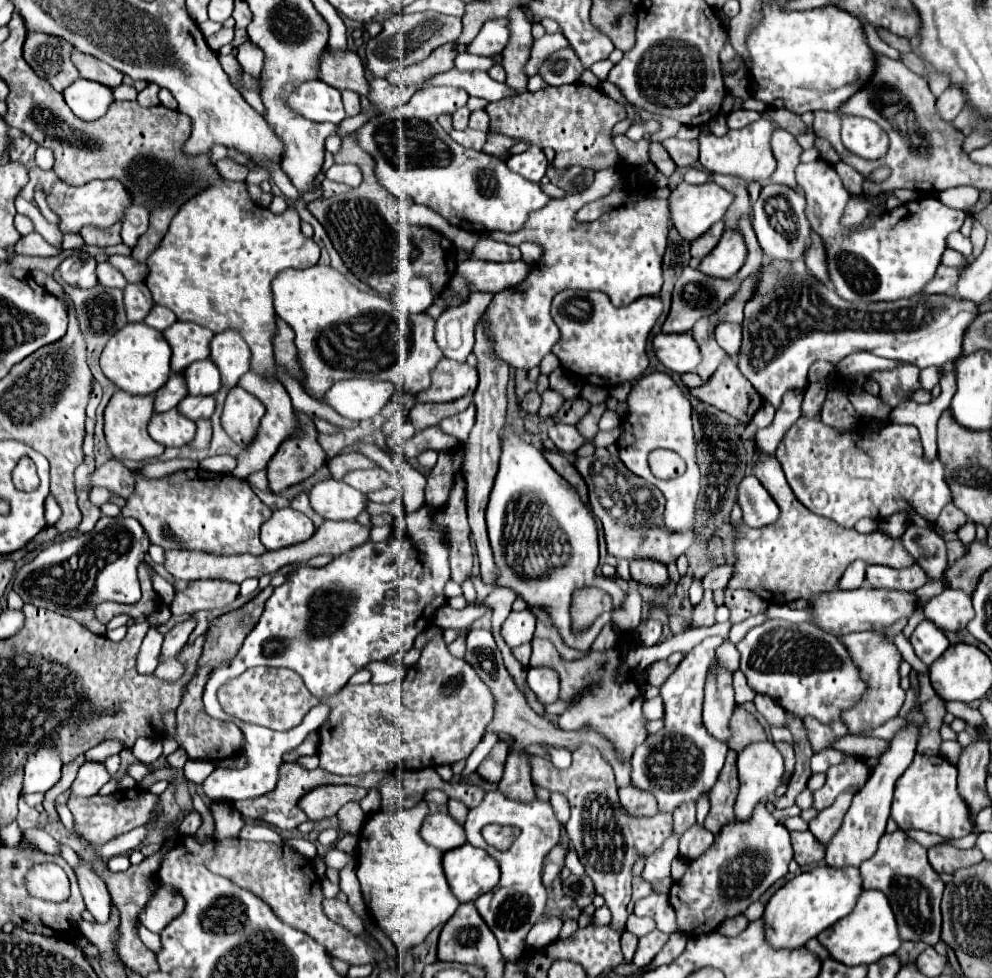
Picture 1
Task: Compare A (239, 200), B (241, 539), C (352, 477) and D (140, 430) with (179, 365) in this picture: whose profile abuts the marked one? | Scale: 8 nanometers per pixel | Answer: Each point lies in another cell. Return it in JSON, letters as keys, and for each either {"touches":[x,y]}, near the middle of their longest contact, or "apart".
{"A":{"touches":[197,324]},"B":"apart","C":"apart","D":"apart"}

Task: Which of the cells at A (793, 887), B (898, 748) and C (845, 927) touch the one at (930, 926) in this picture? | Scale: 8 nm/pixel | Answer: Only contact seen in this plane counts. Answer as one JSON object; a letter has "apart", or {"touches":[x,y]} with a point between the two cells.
{"A":{"touches":[861,877]},"B":{"touches":[874,851]},"C":{"touches":[890,908]}}

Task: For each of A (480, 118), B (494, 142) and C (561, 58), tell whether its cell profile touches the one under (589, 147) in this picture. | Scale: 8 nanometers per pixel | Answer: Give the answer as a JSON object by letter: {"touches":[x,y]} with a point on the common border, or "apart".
{"A":{"touches":[489,119]},"B":{"touches":[505,135]},"C":{"touches":[563,84]}}

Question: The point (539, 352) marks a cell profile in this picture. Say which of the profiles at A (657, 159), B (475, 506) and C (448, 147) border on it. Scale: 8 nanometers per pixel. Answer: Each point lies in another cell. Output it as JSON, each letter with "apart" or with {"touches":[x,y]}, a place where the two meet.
{"A":"apart","B":{"touches":[486,336]},"C":{"touches":[524,223]}}

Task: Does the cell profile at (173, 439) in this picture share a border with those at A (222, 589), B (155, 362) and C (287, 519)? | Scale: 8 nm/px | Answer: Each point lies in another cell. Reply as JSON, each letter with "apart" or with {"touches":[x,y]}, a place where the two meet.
{"A":"apart","B":"apart","C":"apart"}

